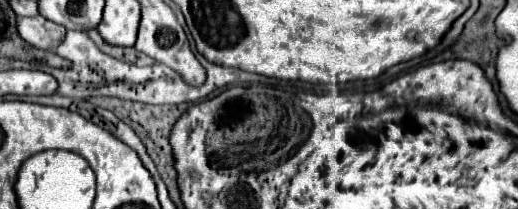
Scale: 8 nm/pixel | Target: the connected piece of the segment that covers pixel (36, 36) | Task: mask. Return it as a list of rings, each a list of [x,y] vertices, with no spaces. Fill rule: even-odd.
[[[31,16],[31,18],[17,18],[17,32],[19,36],[43,50],[55,50],[59,42],[65,38],[65,28],[59,24],[53,24],[51,20],[45,20],[43,16]]]

